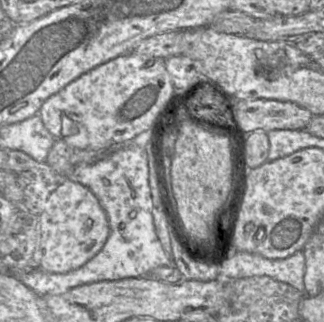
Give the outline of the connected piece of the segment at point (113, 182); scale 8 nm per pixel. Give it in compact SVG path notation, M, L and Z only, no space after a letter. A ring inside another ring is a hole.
M133 141L121 144L124 147L107 158L95 163L79 164L74 168L74 179L93 192L107 215L110 234L105 245L86 264L68 273L51 273L36 269L17 277L38 295L60 295L84 284L149 276L150 272L159 266L174 265L161 245L153 221L146 150Z

